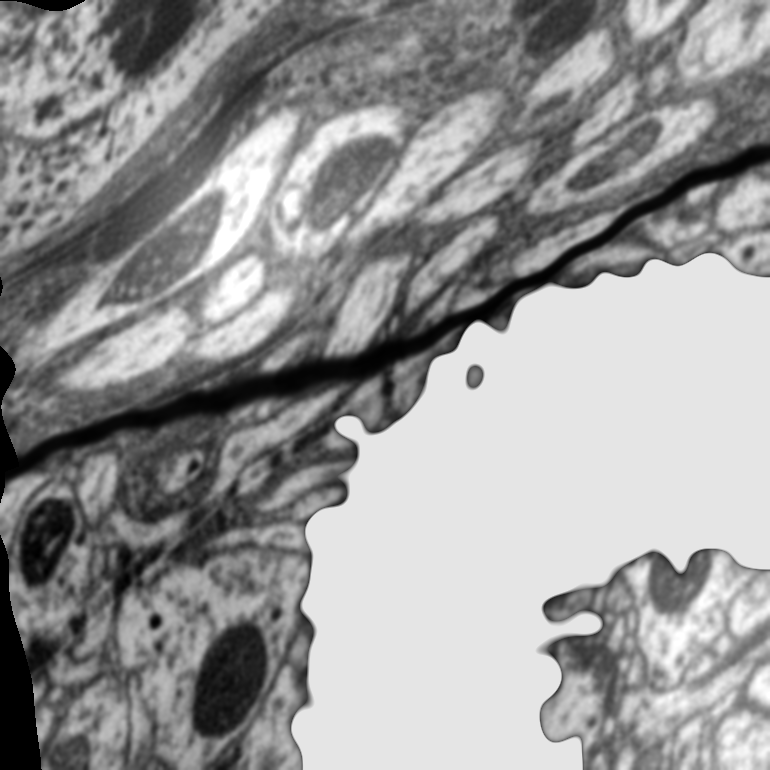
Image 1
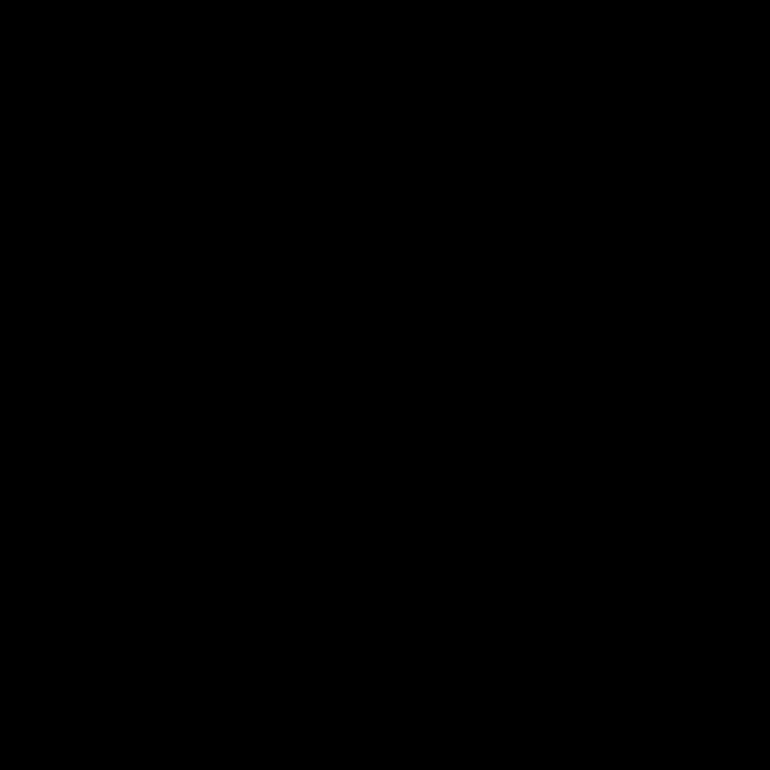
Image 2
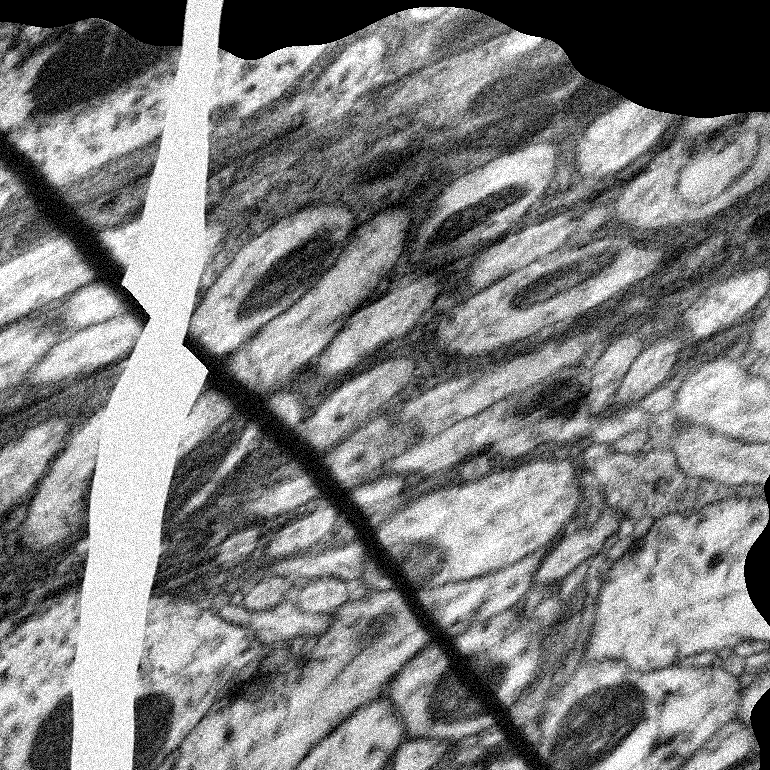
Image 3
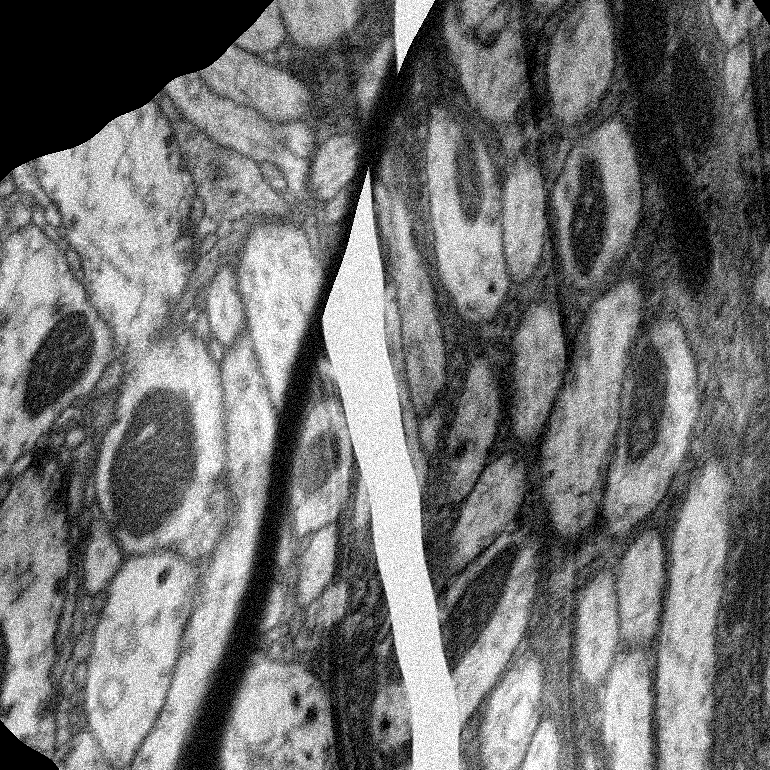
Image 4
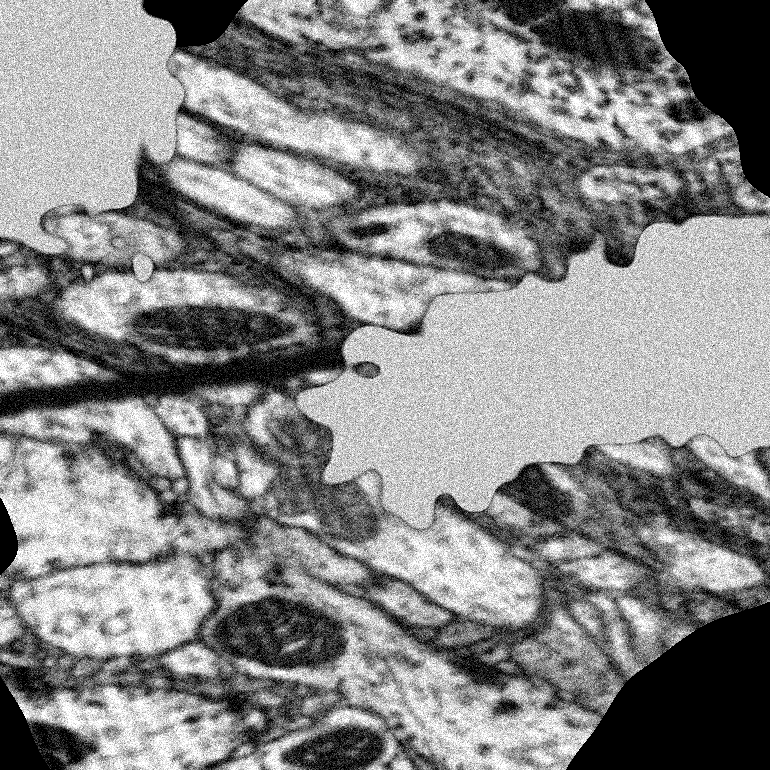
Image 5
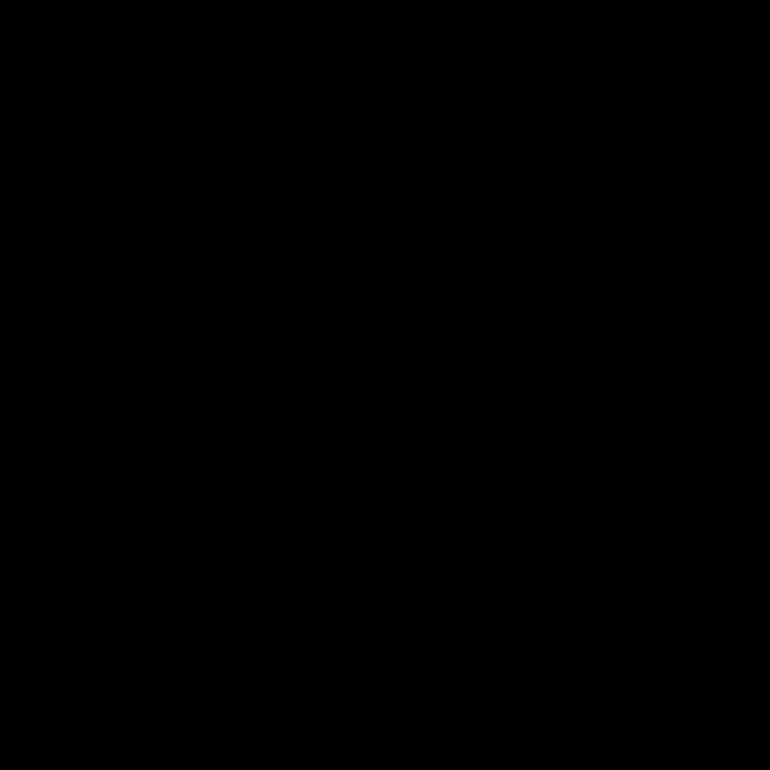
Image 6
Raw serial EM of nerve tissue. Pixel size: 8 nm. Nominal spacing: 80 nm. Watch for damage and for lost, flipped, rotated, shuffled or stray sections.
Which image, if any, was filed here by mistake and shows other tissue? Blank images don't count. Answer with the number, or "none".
none

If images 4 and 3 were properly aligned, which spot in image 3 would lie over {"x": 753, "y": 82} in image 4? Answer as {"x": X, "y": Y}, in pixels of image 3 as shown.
{"x": 502, "y": 35}

